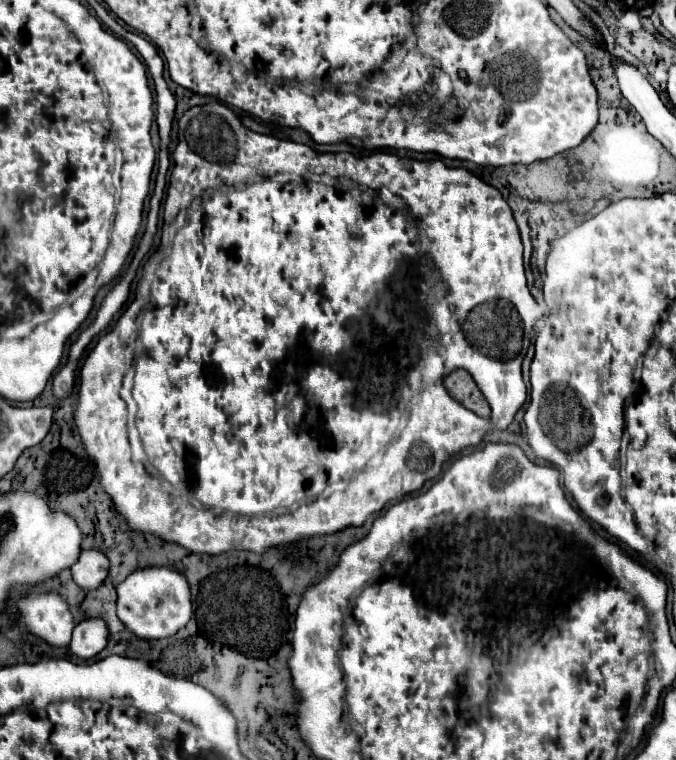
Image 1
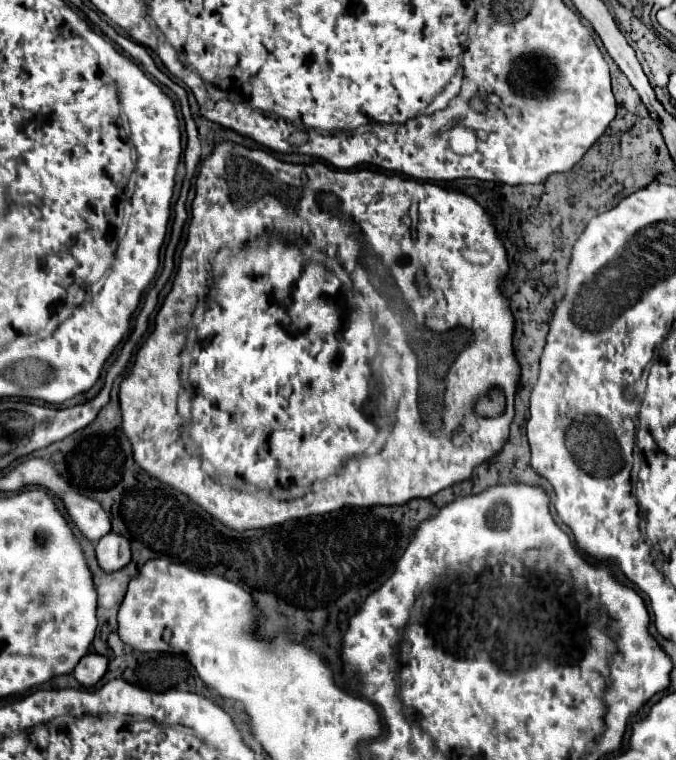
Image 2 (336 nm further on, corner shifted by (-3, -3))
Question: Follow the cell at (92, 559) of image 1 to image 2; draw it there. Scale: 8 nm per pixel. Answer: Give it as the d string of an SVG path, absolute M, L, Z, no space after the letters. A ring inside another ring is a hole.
M107 533L103 539L99 539L95 553L97 553L97 563L105 573L115 573L131 561L129 541L115 533Z

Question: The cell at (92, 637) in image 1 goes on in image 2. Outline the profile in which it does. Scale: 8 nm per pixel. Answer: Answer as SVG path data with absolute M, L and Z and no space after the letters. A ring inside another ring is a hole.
M87 653L77 663L73 675L83 687L93 687L95 683L99 683L99 679L105 675L105 671L107 671L107 659L99 653Z

